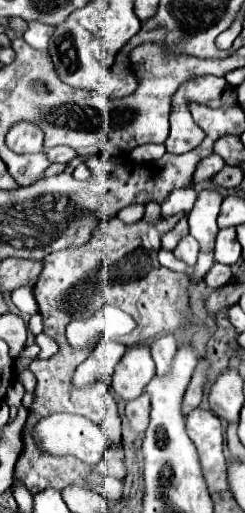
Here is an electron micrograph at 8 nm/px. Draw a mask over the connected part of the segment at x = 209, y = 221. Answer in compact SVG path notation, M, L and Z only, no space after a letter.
M202 189L198 193L198 201L196 201L194 209L188 213L190 235L200 243L200 255L194 265L194 279L196 281L204 279L204 275L216 263L216 259L214 259L214 239L218 235L216 217L218 217L222 199L224 197L218 191Z

